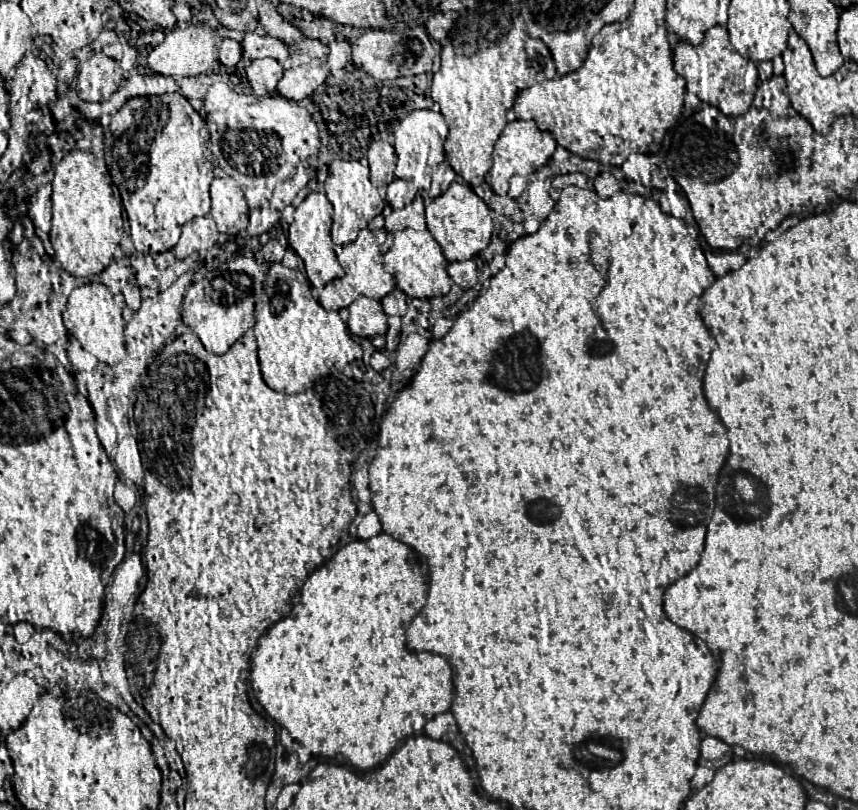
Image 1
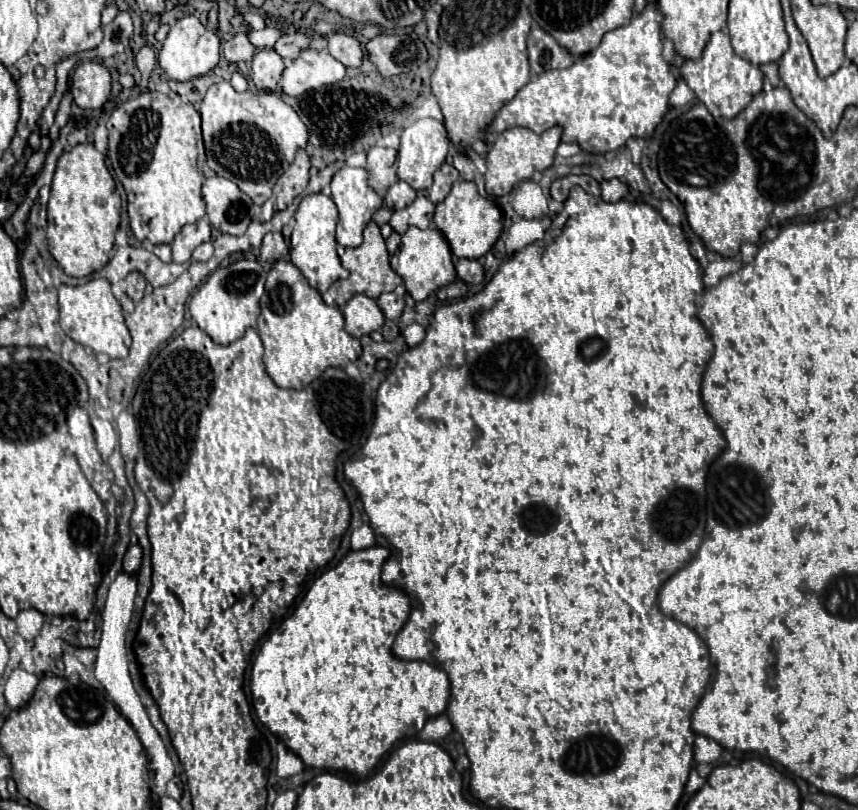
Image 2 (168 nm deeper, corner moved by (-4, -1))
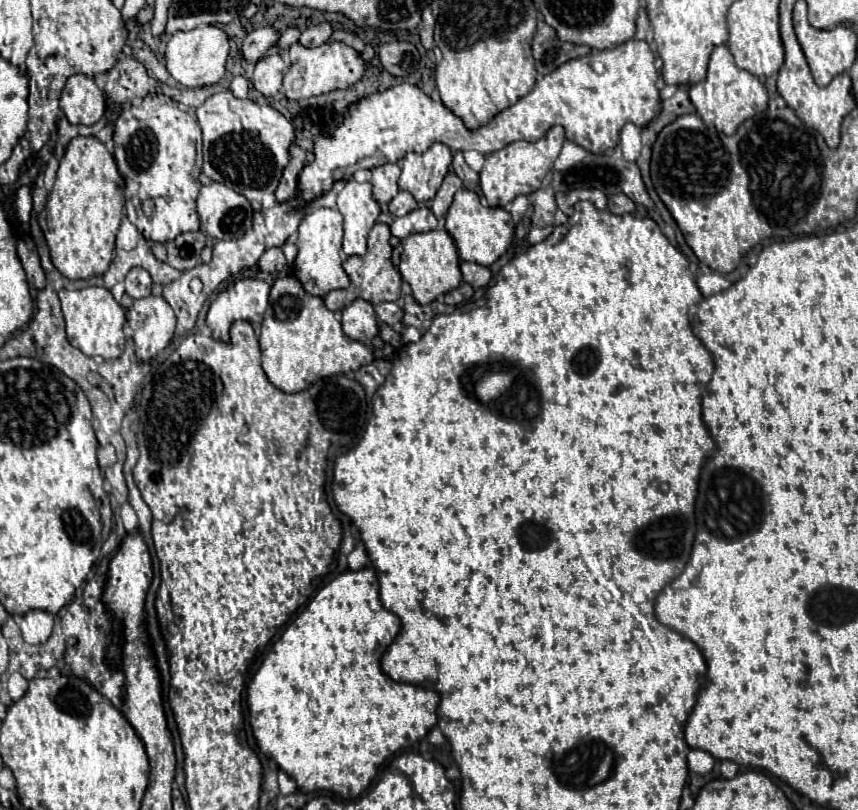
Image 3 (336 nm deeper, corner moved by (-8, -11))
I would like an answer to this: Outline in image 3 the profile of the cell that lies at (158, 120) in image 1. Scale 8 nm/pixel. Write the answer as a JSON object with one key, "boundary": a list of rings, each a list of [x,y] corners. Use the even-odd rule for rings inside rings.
{"boundary":[[[146,96],[140,104],[132,104],[122,110],[114,124],[114,158],[118,164],[118,172],[124,180],[124,196],[126,196],[126,216],[138,228],[138,232],[152,242],[166,244],[174,240],[178,234],[200,230],[200,216],[196,212],[196,198],[202,188],[198,178],[202,172],[203,144],[202,130],[198,120],[194,120],[188,112],[180,110],[174,100],[168,96]]]}

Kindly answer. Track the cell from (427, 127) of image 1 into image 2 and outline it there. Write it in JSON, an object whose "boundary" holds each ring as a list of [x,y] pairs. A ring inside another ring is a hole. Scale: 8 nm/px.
{"boundary":[[[424,118],[408,126],[400,138],[398,150],[398,178],[408,182],[414,190],[428,190],[432,186],[434,172],[444,164],[448,154],[448,138],[444,124],[434,118]]]}

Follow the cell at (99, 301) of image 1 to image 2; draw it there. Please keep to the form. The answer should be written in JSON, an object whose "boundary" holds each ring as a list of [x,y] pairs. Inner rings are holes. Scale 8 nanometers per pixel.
{"boundary":[[[106,278],[88,280],[82,286],[66,286],[58,288],[60,302],[60,326],[62,330],[78,344],[92,348],[94,354],[108,354],[110,358],[126,358],[130,348],[130,332],[124,324],[122,306],[114,298],[110,290],[110,282]]]}

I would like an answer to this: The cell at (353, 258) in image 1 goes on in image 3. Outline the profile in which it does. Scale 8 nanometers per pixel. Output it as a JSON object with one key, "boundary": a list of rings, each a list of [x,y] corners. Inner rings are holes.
{"boundary":[[[376,224],[370,234],[368,234],[368,252],[364,256],[350,256],[344,262],[344,270],[350,276],[350,288],[348,290],[332,290],[328,292],[328,296],[324,298],[324,304],[328,306],[328,310],[336,312],[336,310],[344,310],[346,306],[350,306],[354,302],[354,298],[362,298],[370,304],[380,304],[380,302],[394,302],[400,298],[400,286],[402,286],[402,276],[400,272],[394,268],[390,256],[392,256],[392,248],[388,244],[390,240],[390,228],[386,224]]]}

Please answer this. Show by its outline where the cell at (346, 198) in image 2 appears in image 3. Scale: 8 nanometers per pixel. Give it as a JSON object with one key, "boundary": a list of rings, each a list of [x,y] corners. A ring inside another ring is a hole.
{"boundary":[[[348,180],[344,190],[338,194],[338,210],[344,216],[342,246],[346,256],[366,254],[368,232],[380,216],[380,206],[372,198],[372,184]]]}

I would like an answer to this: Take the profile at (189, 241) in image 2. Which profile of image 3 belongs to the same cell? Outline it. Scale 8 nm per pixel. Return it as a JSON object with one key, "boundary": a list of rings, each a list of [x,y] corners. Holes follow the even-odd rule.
{"boundary":[[[188,232],[168,242],[168,264],[180,272],[192,270],[200,262],[200,252],[206,246],[204,232]]]}

